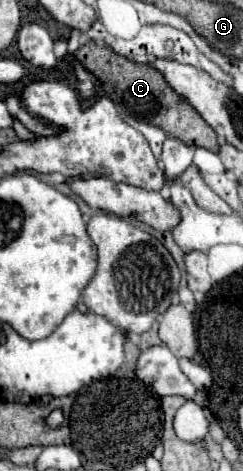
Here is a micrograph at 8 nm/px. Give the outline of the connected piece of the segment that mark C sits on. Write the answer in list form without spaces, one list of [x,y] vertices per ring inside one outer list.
[[[89,40],[87,44],[83,44],[75,54],[73,54],[75,60],[79,60],[91,74],[95,74],[103,86],[105,86],[105,92],[107,96],[119,104],[125,114],[141,120],[141,122],[147,122],[147,124],[153,124],[153,126],[159,126],[163,128],[169,136],[173,138],[179,138],[183,140],[185,144],[189,146],[203,146],[207,150],[213,150],[217,152],[219,144],[217,144],[217,136],[215,136],[215,130],[199,116],[199,112],[183,98],[179,96],[167,82],[165,78],[161,76],[161,72],[157,72],[155,68],[147,66],[147,64],[137,64],[137,62],[131,62],[127,60],[125,56],[119,56],[115,54],[113,50],[109,48],[99,48],[93,40]]]

